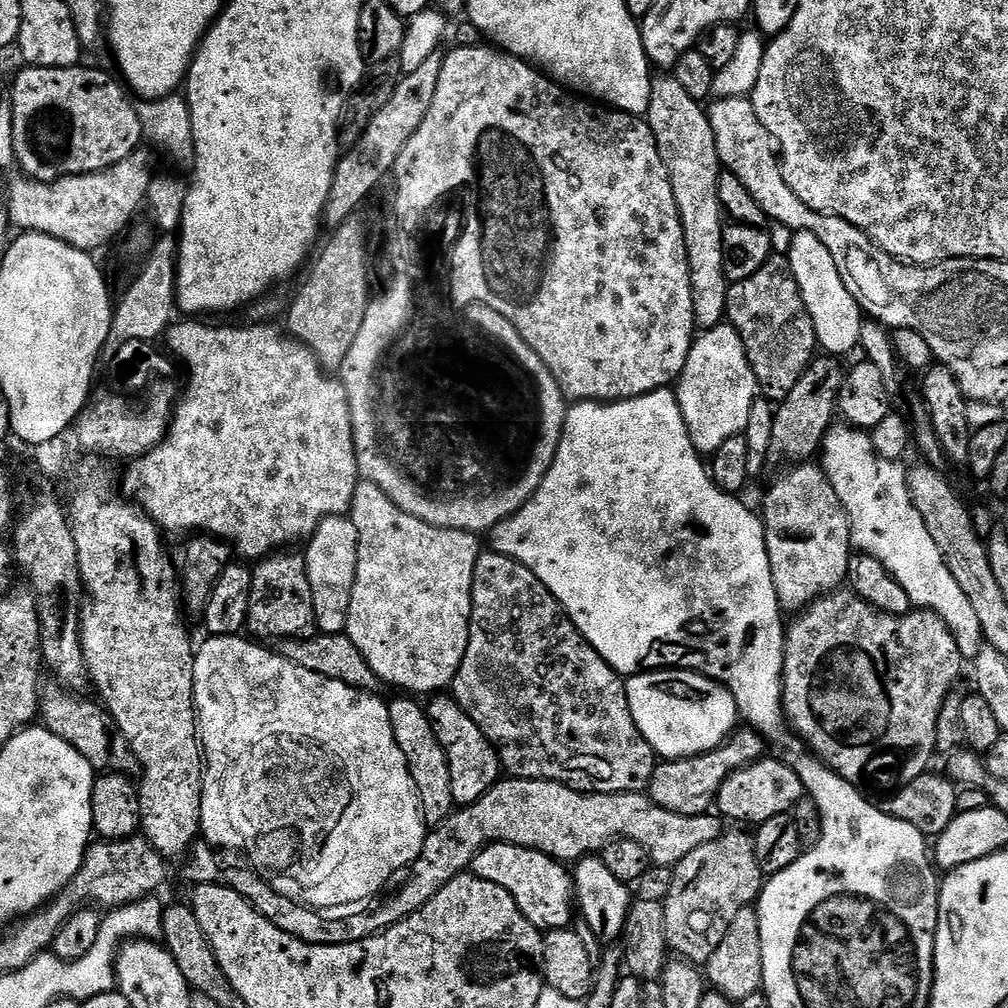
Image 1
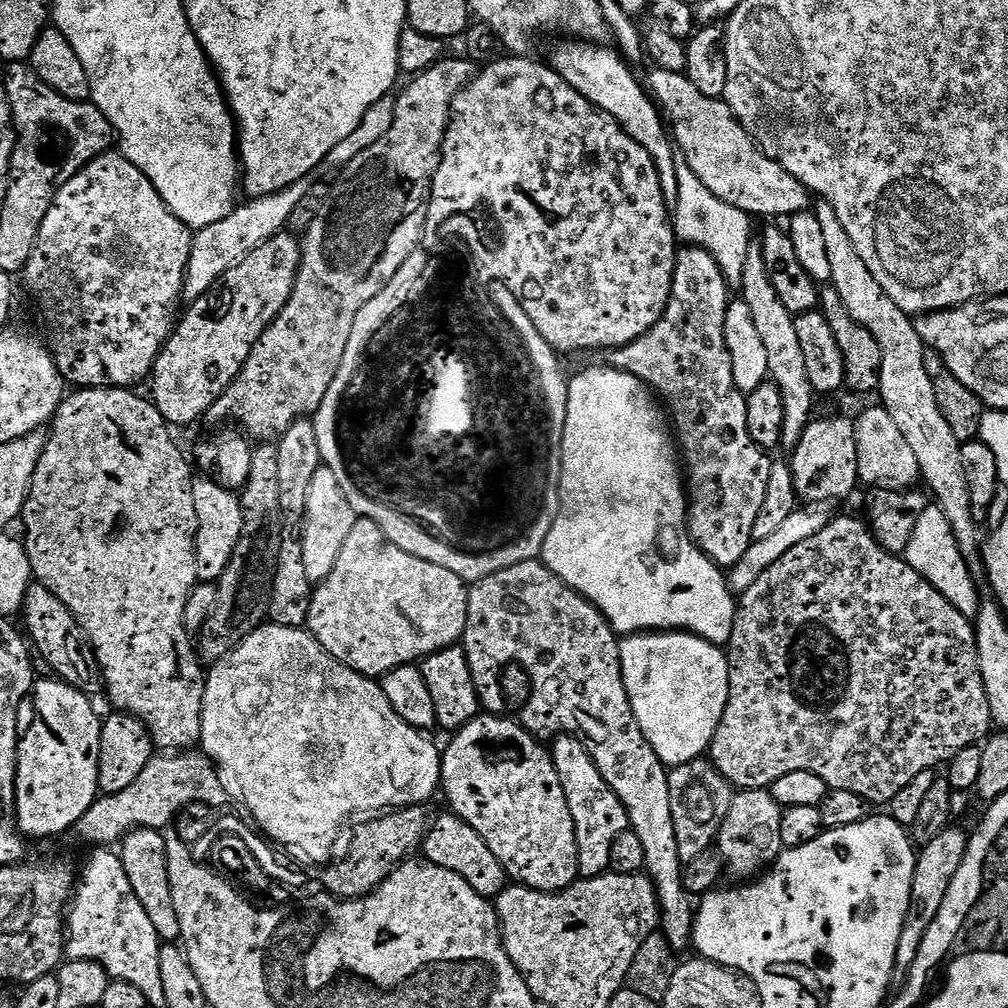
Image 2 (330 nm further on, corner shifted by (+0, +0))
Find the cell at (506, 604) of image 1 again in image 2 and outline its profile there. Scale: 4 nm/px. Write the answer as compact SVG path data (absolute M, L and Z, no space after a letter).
M539 559L523 560L514 566L506 566L506 570L498 570L486 578L475 581L475 583L469 587L468 609L466 610L466 630L462 637L462 647L468 659L470 674L472 675L474 686L476 687L476 693L480 695L481 705L483 705L489 713L500 714L505 711L504 691L508 688L508 678L510 674L516 672L520 674L525 686L532 688L528 692L528 701L520 708L520 716L518 715L520 727L532 733L532 735L537 738L545 738L544 736L548 736L547 738L555 738L563 734L573 736L575 740L581 740L581 742L584 743L585 750L592 755L592 760L598 766L602 778L606 778L606 782L612 787L614 794L618 794L622 806L626 806L626 814L628 815L628 823L631 831L636 833L638 842L642 842L642 850L646 850L644 872L648 879L651 880L654 887L656 887L656 897L660 903L659 931L663 933L673 953L680 954L680 952L686 951L687 948L691 949L693 947L692 931L696 925L696 914L694 911L693 897L689 896L688 891L684 888L682 861L678 854L678 838L674 838L674 818L670 814L669 769L658 758L658 754L654 754L650 742L646 742L646 734L642 734L642 726L638 726L638 718L634 718L634 710L630 706L630 698L626 694L626 686L622 678L620 640L618 639L618 633L608 625L608 619L606 619L606 617L604 617L580 592L576 592L570 586L566 586L566 582L562 582L562 578L558 578L558 574L554 574Z

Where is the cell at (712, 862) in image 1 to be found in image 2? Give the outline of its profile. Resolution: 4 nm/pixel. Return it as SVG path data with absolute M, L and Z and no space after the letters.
M750 788L737 791L733 795L730 814L726 814L726 822L722 822L718 851L724 859L725 869L736 876L755 877L775 864L785 847L782 842L782 809L771 791Z

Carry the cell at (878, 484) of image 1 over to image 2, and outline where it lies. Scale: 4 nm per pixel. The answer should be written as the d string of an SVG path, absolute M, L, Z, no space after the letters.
M929 506L922 518L918 518L918 526L914 526L914 538L910 538L910 546L906 559L922 578L931 582L964 616L975 617L980 610L982 596L976 593L974 574L966 566L956 541L956 535L944 509L939 506Z

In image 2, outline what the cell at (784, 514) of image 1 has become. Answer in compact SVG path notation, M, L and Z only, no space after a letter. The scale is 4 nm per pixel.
M752 242L749 246L740 288L746 306L750 306L750 314L754 314L754 327L758 329L758 334L766 349L766 366L771 383L776 384L782 394L782 410L784 411L782 444L785 449L791 450L796 447L797 442L814 419L814 413L812 413L814 393L810 386L810 374L806 374L806 357L802 355L802 345L798 342L796 317L790 310L786 310L786 306L782 306L774 285L770 283L770 274L766 274L766 262L759 243Z

